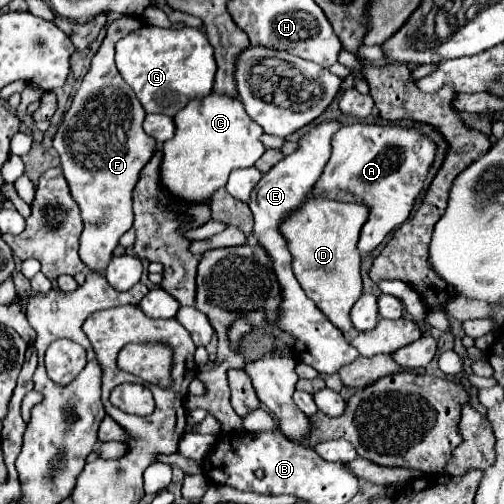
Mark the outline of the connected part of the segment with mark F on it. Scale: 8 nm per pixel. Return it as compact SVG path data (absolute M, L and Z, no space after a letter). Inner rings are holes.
M121 17L107 27L107 35L73 97L71 109L53 137L53 149L59 153L65 179L85 223L79 255L85 267L97 273L103 273L113 259L119 239L133 225L133 187L141 169L157 151L155 139L141 129L145 109L113 61L115 43L131 31L135 31L133 17Z

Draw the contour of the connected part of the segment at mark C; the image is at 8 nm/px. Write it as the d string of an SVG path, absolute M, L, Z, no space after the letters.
M207 95L203 99L191 101L185 109L175 115L175 137L163 143L163 161L161 161L161 183L165 183L165 191L175 195L175 199L185 199L185 203L211 203L213 193L219 187L225 187L227 177L233 169L253 167L255 161L265 153L261 143L263 129L249 119L239 99L231 99L225 95Z

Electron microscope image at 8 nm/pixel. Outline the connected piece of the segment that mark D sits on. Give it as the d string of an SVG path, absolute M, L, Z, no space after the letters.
M309 195L305 205L291 213L281 225L281 233L285 235L293 255L293 273L299 285L303 287L305 295L321 309L321 313L331 319L339 331L343 331L345 337L349 337L353 331L353 323L349 319L351 307L363 291L357 241L365 221L367 207L363 205L327 201L323 197Z

